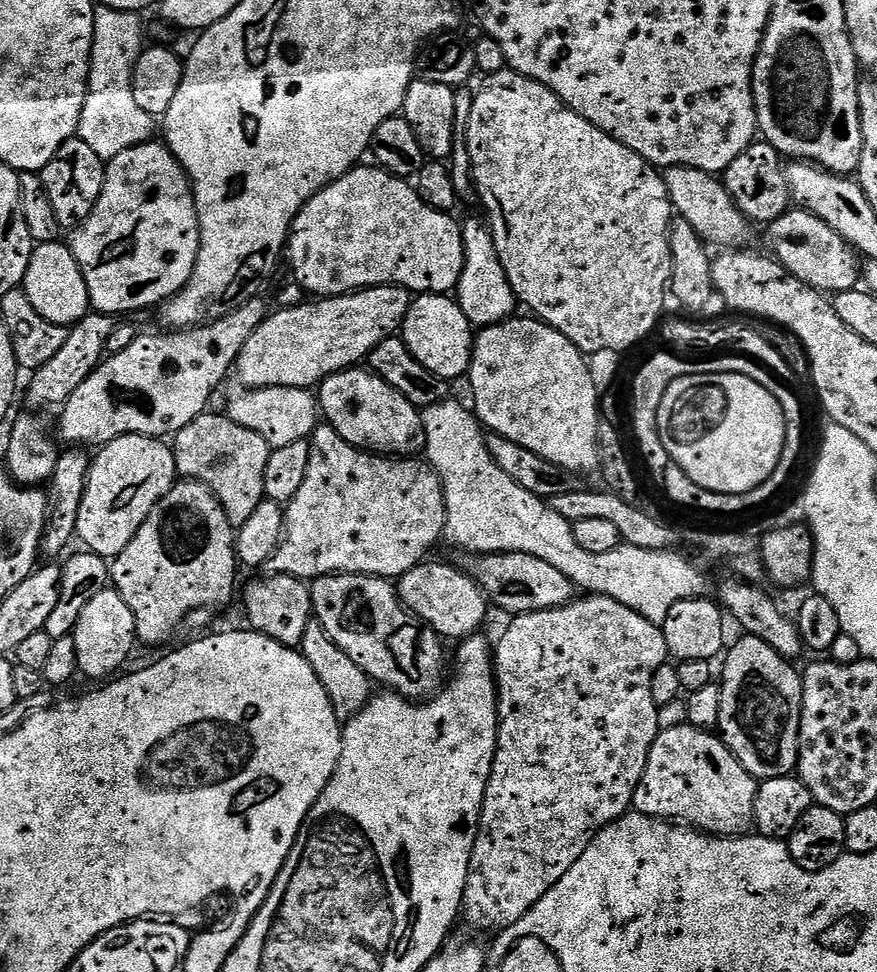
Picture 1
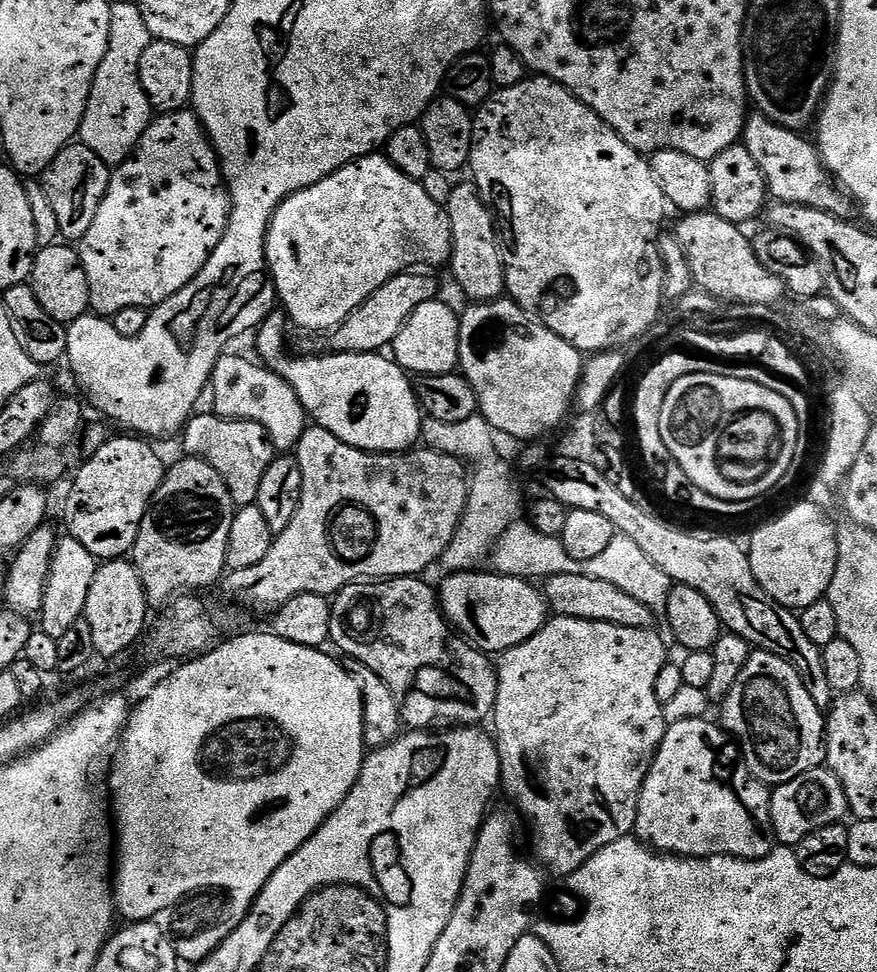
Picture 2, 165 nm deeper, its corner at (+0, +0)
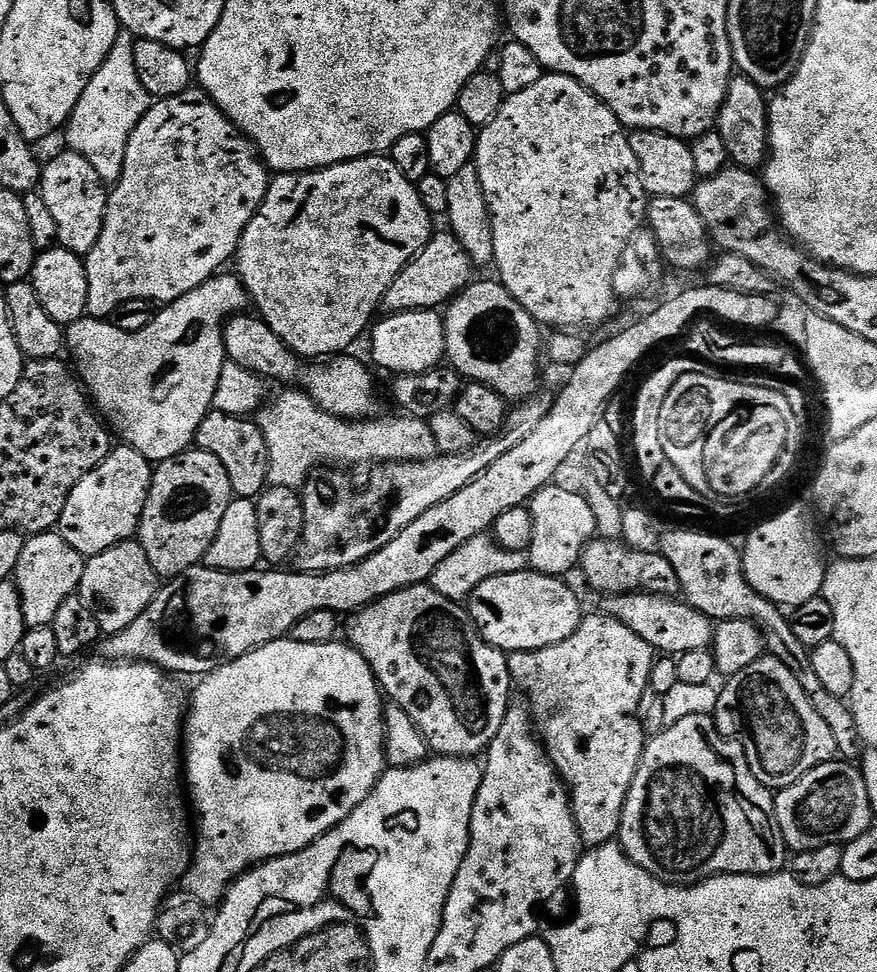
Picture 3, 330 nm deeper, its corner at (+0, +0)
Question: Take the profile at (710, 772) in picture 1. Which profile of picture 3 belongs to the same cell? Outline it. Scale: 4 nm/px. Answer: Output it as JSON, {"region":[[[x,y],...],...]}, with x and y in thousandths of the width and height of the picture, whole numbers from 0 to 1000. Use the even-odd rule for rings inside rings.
{"region":[[[792,737],[778,739],[778,743],[761,746],[748,758],[740,760],[734,767],[734,775],[730,781],[730,791],[723,796],[723,805],[716,814],[714,829],[709,833],[709,846],[705,867],[712,874],[713,881],[723,886],[732,895],[743,901],[749,901],[758,909],[799,909],[811,901],[879,901],[888,897],[900,888],[901,877],[889,860],[889,852],[885,848],[885,821],[881,812],[876,811],[859,796],[853,778],[848,775],[847,764],[843,760],[829,761],[816,750],[815,740],[812,737]]]}

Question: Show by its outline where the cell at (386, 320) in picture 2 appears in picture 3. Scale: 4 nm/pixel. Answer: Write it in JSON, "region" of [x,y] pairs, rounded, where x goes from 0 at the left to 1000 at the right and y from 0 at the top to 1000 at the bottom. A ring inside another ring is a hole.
{"region":[[[514,238],[494,242],[480,259],[461,275],[458,282],[449,286],[445,298],[440,298],[436,314],[439,322],[482,321],[510,314],[521,302],[539,291],[540,273],[532,255],[515,242]]]}

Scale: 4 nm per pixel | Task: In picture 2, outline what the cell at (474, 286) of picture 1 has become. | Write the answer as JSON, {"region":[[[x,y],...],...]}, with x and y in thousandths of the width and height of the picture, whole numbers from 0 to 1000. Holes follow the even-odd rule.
{"region":[[[521,188],[515,194],[510,208],[511,223],[513,224],[513,237],[515,238],[515,265],[513,277],[520,292],[535,305],[538,311],[560,311],[569,309],[576,303],[577,293],[575,291],[575,264],[571,252],[568,250],[568,235],[563,229],[563,219],[555,210],[552,203],[543,194],[542,188]]]}

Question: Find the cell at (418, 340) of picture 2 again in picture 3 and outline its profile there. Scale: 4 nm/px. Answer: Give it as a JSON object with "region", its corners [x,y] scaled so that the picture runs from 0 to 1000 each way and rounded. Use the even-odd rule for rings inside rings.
{"region":[[[501,320],[448,321],[437,327],[439,329],[428,330],[422,342],[425,370],[423,373],[430,380],[439,379],[452,387],[466,387],[503,378],[509,366],[509,340],[506,326]]]}

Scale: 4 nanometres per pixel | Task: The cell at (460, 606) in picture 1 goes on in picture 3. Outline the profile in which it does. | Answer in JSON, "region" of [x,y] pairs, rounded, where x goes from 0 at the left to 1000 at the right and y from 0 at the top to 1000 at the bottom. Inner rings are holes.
{"region":[[[610,586],[583,588],[571,593],[560,593],[550,603],[545,603],[536,614],[536,629],[543,647],[552,659],[562,667],[571,667],[576,673],[585,671],[612,671],[623,665],[645,660],[668,633],[668,627],[661,622],[657,609],[637,593],[624,593]]]}

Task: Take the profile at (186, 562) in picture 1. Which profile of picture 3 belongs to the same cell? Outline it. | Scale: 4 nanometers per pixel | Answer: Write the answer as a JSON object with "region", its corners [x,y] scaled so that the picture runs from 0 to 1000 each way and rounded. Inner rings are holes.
{"region":[[[216,463],[177,478],[157,555],[179,594],[206,593],[231,577],[249,549],[249,541],[253,541],[258,521],[266,513],[258,479],[244,467]]]}

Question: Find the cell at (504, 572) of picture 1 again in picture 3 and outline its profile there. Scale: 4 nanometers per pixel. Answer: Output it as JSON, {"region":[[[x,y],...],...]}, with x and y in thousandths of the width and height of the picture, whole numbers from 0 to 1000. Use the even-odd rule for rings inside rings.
{"region":[[[709,609],[698,611],[686,626],[688,633],[709,639],[723,652],[735,658],[749,672],[774,677],[787,669],[811,668],[814,642],[794,626],[788,626],[779,616],[748,613],[745,609]]]}

